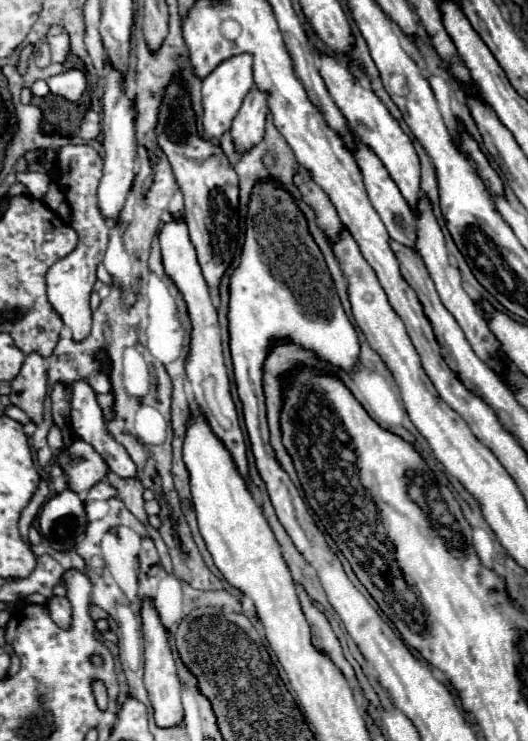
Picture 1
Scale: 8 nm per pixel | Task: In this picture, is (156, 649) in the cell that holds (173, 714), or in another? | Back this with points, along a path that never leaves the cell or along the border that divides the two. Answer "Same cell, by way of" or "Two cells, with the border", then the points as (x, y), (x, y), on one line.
Same cell, by way of (167, 710)

